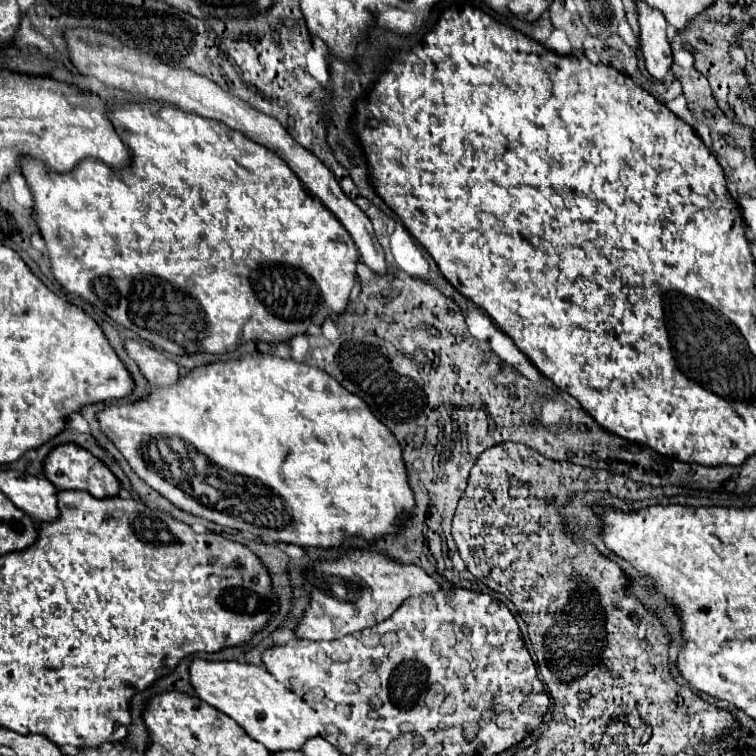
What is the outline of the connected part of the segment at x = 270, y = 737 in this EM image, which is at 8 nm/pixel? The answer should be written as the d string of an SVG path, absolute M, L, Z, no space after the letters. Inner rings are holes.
M193 658L189 664L189 682L193 686L193 690L197 692L197 696L201 700L205 700L207 704L211 704L213 708L221 710L223 714L227 714L229 718L233 718L253 740L261 742L269 752L281 752L281 750L301 750L301 746L305 744L307 738L311 736L319 736L323 732L323 726L317 718L317 714L307 706L307 702L297 696L295 692L283 688L275 676L271 676L263 666L255 666L255 664L243 664L237 660L203 660L203 658Z

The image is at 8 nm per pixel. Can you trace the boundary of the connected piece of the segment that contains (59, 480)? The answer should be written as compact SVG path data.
M61 444L51 450L51 454L43 462L43 474L49 482L55 484L57 490L85 490L91 496L117 496L119 480L111 474L111 470L89 454L85 448L77 444Z

